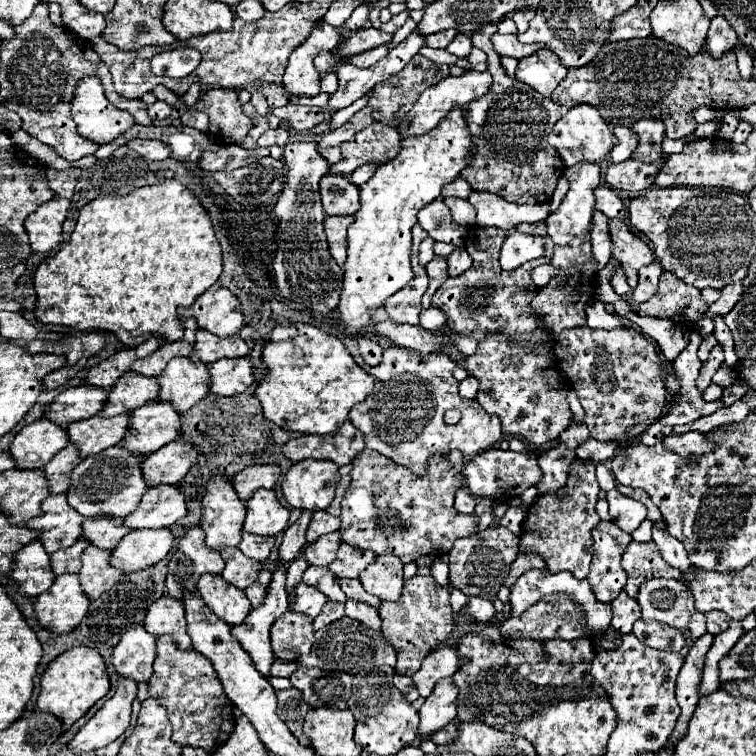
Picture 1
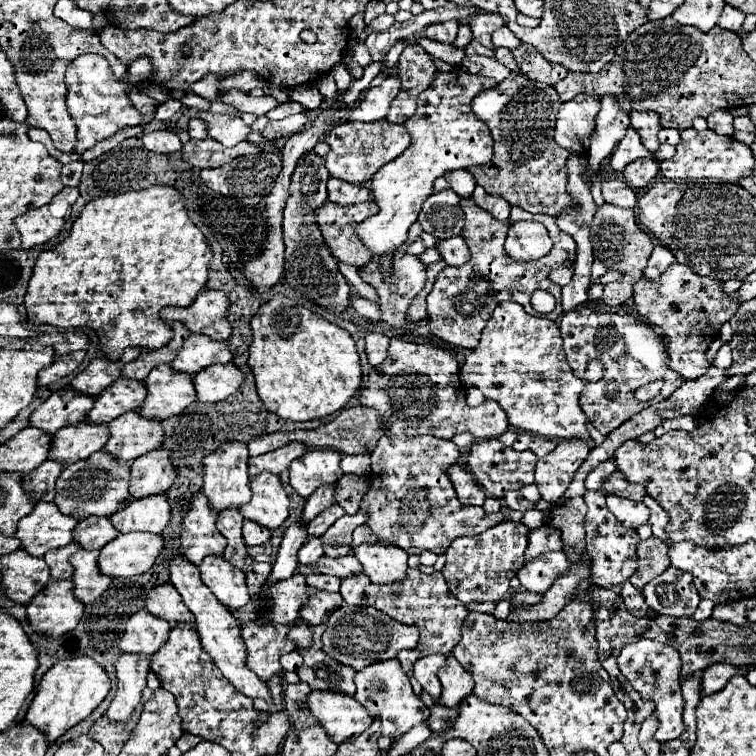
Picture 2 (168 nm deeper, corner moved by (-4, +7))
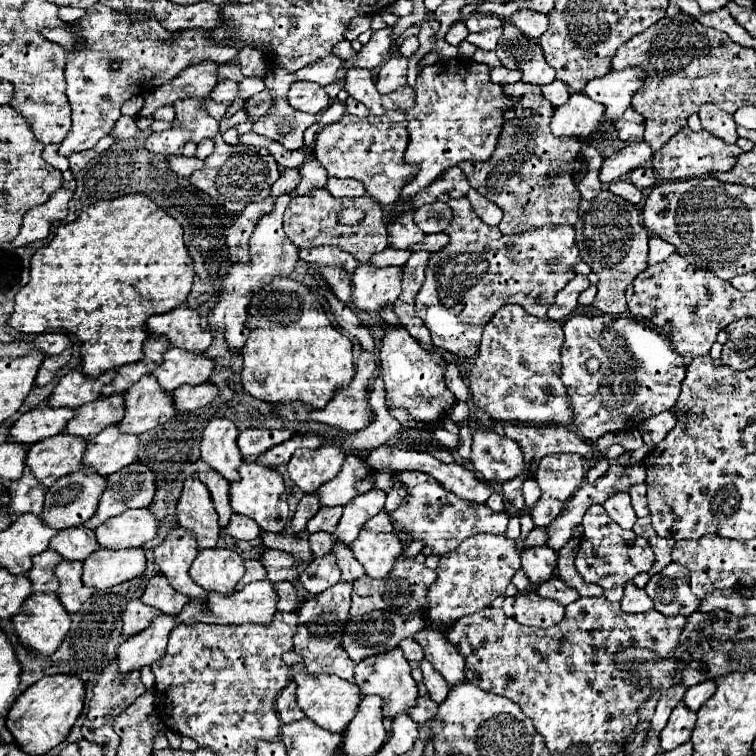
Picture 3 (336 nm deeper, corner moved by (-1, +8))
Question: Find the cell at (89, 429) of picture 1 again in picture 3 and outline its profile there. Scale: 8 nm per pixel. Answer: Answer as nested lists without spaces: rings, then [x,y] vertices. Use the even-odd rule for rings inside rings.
[[[55,436],[33,444],[27,450],[27,468],[43,484],[53,486],[61,476],[77,472],[81,468],[81,458],[87,442],[75,440],[75,436]]]

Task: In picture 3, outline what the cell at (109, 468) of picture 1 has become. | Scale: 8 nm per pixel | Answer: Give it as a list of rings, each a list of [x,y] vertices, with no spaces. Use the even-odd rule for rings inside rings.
[[[81,468],[75,474],[63,476],[47,490],[45,506],[39,518],[43,520],[43,524],[55,530],[81,526],[85,520],[89,520],[95,514],[95,508],[99,504],[99,492],[103,492],[103,486],[105,486],[105,478],[95,474],[91,468]]]

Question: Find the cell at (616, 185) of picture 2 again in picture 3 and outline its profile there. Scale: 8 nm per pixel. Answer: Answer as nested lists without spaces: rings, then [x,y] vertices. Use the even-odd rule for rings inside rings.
[[[617,180],[617,182],[609,184],[609,190],[615,192],[615,194],[619,194],[619,196],[623,196],[631,204],[639,204],[641,198],[643,198],[643,192],[637,186],[633,186],[629,180]]]

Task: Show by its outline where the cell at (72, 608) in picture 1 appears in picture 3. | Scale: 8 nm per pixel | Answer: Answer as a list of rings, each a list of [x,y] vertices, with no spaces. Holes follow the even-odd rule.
[[[31,594],[21,614],[11,620],[19,642],[43,658],[49,658],[59,648],[71,626],[71,618],[55,594]]]

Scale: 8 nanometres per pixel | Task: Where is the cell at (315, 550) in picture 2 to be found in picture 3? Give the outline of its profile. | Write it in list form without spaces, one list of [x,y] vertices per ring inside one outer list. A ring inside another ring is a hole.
[[[319,532],[319,534],[311,534],[309,536],[311,542],[311,550],[315,552],[315,556],[323,556],[329,554],[333,548],[333,536],[327,532]]]

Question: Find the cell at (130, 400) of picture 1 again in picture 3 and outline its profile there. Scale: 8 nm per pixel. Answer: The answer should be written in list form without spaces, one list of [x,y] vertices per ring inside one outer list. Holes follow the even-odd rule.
[[[123,394],[93,400],[75,410],[75,416],[67,422],[65,434],[79,436],[83,440],[95,438],[103,428],[117,424],[123,418]]]

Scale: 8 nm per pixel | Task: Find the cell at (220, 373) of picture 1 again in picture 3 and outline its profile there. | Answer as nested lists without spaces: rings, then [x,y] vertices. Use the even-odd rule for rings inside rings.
[[[207,382],[197,386],[185,384],[183,388],[177,388],[173,392],[173,406],[177,412],[191,412],[195,408],[201,408],[213,402],[215,396],[217,396],[217,388],[213,384],[207,384]]]

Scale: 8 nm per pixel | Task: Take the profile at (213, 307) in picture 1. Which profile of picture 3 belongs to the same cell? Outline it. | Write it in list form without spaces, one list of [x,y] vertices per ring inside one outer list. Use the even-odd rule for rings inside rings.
[[[175,308],[167,314],[151,316],[145,322],[151,336],[165,336],[171,348],[181,348],[187,352],[205,352],[213,336],[199,326],[199,314],[191,308]]]

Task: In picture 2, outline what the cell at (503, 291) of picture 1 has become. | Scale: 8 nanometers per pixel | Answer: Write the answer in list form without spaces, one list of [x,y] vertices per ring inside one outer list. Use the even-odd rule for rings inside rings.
[[[462,199],[462,209],[466,215],[466,225],[462,229],[462,237],[470,247],[472,259],[468,265],[462,267],[446,267],[438,277],[436,283],[428,295],[428,319],[430,319],[430,329],[436,337],[464,347],[464,349],[474,349],[480,341],[480,333],[486,327],[486,321],[490,319],[490,313],[494,311],[496,305],[502,301],[518,301],[526,313],[530,315],[540,315],[532,309],[530,297],[536,289],[544,289],[556,297],[556,309],[552,313],[546,313],[548,319],[556,319],[562,315],[562,305],[558,301],[560,297],[560,285],[554,285],[548,279],[548,271],[556,265],[572,265],[576,259],[576,243],[570,235],[566,235],[554,221],[554,217],[544,214],[532,214],[520,207],[513,206],[508,221],[498,221],[484,209],[480,209],[474,199]],[[516,221],[537,221],[546,225],[554,247],[552,251],[536,261],[512,261],[506,251],[504,251],[504,239],[510,228],[510,223]]]

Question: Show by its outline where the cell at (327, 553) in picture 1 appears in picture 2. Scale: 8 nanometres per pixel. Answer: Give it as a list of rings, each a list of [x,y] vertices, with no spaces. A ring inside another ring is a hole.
[[[358,511],[354,515],[344,515],[340,517],[320,539],[324,545],[324,555],[328,557],[340,557],[350,553],[350,541],[352,541],[352,531],[364,523],[364,513]]]

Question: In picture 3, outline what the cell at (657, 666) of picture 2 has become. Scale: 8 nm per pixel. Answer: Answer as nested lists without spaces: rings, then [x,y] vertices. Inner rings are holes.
[[[679,704],[679,708],[671,712],[671,718],[661,732],[661,748],[669,752],[675,750],[679,744],[689,742],[693,726],[695,726],[695,714],[683,708],[683,704]]]

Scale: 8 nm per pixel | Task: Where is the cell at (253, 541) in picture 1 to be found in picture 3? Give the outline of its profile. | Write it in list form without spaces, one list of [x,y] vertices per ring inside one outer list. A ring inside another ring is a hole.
[[[233,514],[229,524],[225,526],[225,532],[237,540],[255,540],[261,532],[257,522],[253,518],[247,518],[243,514]]]

